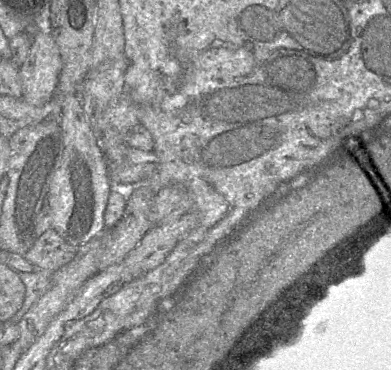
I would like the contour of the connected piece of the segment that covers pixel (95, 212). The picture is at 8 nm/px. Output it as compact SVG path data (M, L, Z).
M78 93L61 99L59 120L64 151L49 187L47 203L51 211L52 229L67 243L78 248L99 237L106 229L104 212L114 184L100 142L86 118Z

